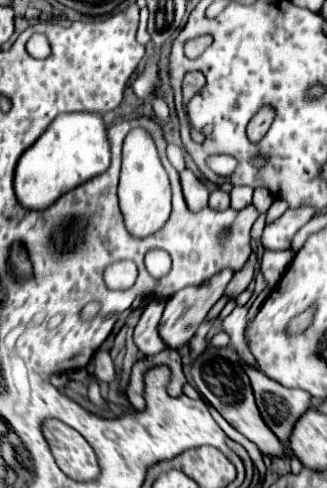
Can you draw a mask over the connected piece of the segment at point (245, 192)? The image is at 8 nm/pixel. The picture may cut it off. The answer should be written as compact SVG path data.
M234 187L230 191L230 197L232 197L232 205L234 209L244 209L252 203L252 189L250 187Z

